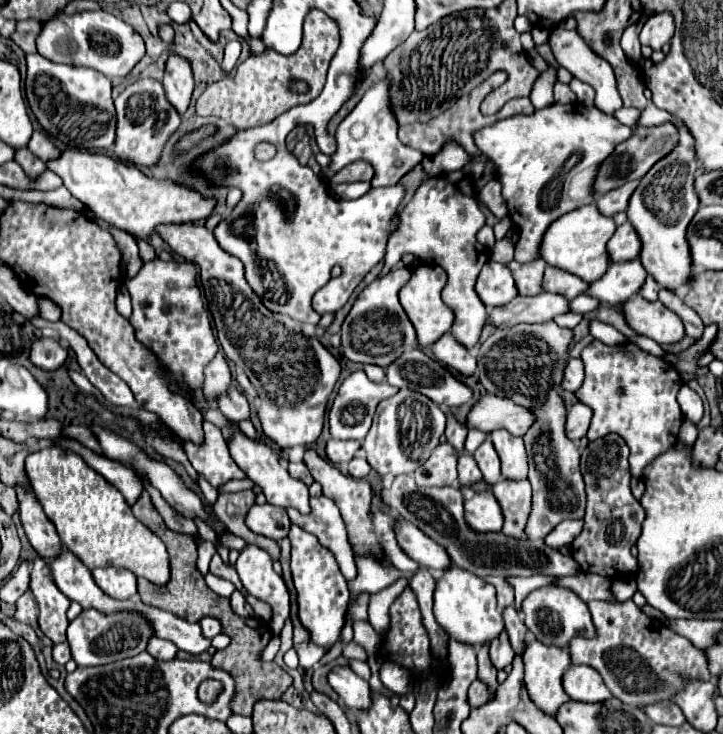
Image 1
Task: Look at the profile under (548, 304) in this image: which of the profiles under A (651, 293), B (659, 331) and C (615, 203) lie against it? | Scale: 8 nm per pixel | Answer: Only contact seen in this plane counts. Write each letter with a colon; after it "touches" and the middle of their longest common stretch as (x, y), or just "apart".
A: apart
B: apart
C: apart

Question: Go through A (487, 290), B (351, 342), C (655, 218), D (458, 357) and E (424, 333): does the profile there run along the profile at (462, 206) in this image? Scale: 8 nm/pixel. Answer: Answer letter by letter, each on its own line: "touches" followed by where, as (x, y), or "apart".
A: touches (476, 289)
B: touches (386, 273)
C: apart
D: touches (458, 342)
E: touches (442, 290)

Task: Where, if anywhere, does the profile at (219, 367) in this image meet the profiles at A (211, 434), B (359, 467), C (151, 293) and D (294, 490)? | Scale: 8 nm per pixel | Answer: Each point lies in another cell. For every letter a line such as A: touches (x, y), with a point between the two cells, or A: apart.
A: apart
B: apart
C: touches (204, 369)
D: apart

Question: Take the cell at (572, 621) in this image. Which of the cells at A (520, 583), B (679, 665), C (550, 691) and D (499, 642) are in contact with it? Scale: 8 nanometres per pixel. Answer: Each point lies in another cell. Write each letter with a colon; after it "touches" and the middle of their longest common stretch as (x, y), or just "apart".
A: touches (530, 592)
B: touches (591, 623)
C: touches (549, 644)
D: apart

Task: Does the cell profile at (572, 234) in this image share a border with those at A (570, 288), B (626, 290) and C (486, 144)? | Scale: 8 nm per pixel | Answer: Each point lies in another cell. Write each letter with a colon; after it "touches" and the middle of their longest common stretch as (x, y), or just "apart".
A: touches (569, 272)
B: touches (602, 275)
C: touches (558, 219)

